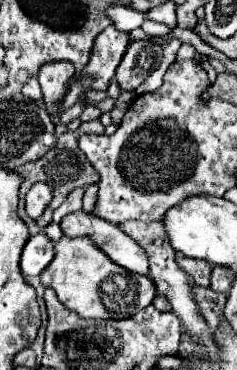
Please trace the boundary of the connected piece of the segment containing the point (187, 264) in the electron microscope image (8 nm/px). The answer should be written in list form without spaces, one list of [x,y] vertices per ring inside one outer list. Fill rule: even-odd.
[[[176,256],[178,266],[192,278],[194,284],[208,288],[210,286],[210,272],[212,272],[212,264],[204,262],[204,260],[192,260],[186,256]]]

